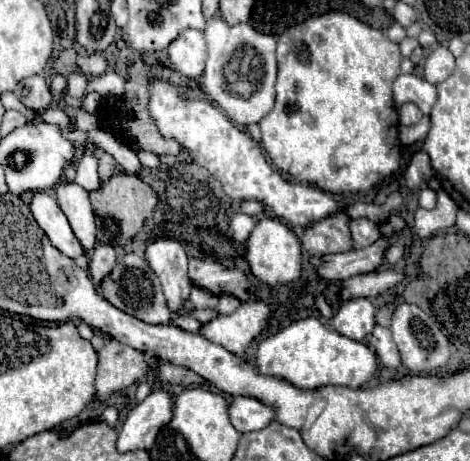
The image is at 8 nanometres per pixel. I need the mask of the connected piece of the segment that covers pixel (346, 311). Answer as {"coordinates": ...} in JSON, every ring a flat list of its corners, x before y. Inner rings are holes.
{"coordinates":[[367,298,345,300,329,326,351,340,363,340,375,326,375,308]]}

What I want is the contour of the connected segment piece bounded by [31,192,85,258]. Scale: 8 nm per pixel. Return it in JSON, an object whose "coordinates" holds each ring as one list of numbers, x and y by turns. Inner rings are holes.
{"coordinates":[[37,192,31,200,31,214,35,216,37,224,43,228,43,232,49,236,51,244,63,252,69,258,83,256,85,250,77,236,73,234,69,220,57,206,57,200,47,192]]}

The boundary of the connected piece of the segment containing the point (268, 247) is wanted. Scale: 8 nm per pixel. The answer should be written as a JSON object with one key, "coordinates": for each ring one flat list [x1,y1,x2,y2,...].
{"coordinates":[[259,218,255,228,249,234,247,240,247,254,245,254,251,274,263,282,269,288,281,288,285,284,291,284,295,280,299,280,301,276,301,242,297,238,297,234,283,224,279,218]]}

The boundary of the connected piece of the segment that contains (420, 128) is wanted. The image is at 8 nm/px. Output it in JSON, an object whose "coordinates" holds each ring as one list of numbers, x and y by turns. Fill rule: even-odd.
{"coordinates":[[423,116,423,120,415,126,399,126,399,140,403,146,409,146,417,140,423,140,429,132,429,116]]}

